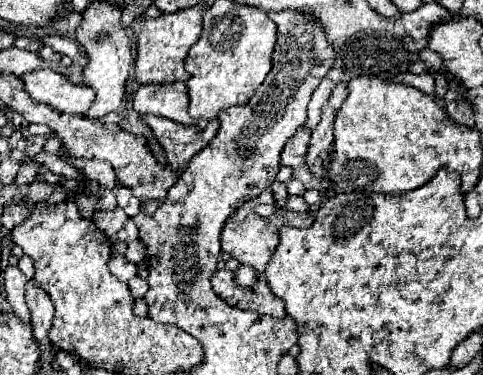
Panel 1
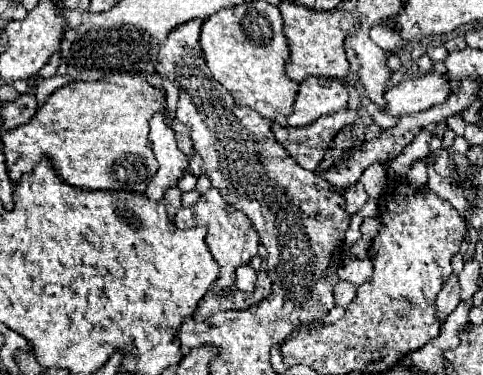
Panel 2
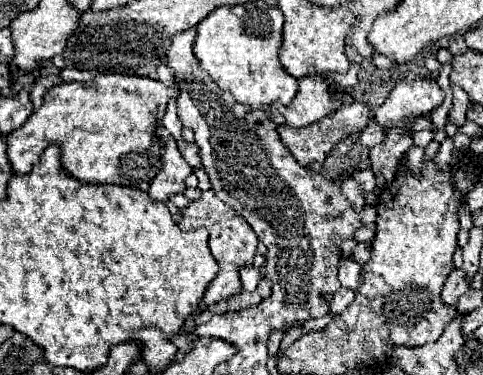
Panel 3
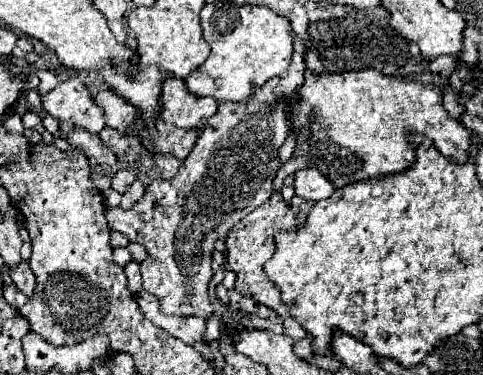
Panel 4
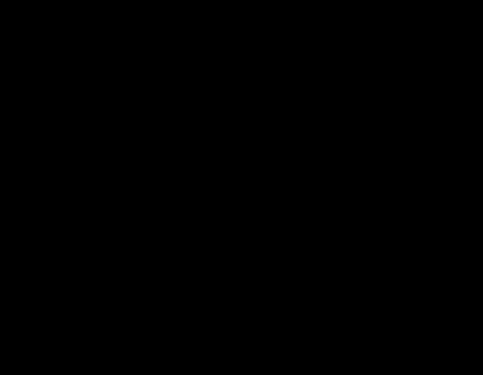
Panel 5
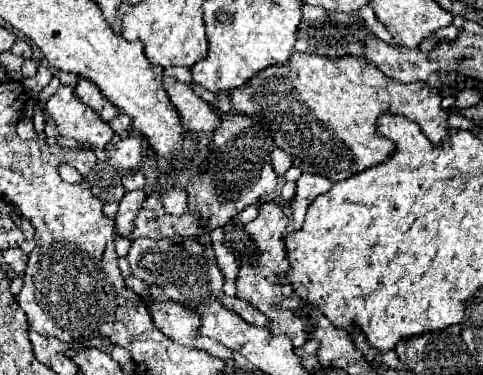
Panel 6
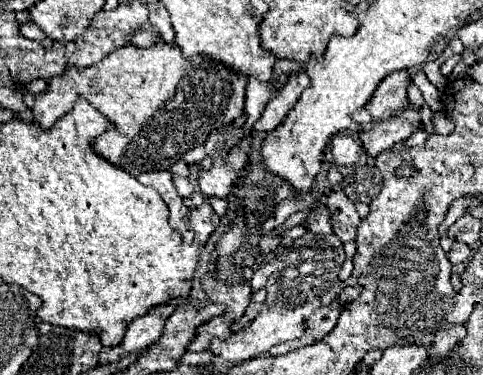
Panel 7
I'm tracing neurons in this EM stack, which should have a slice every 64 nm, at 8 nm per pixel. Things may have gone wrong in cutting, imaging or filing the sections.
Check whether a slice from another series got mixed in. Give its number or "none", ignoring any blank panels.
none

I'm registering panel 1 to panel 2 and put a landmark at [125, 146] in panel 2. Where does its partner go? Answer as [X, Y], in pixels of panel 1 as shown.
[357, 146]

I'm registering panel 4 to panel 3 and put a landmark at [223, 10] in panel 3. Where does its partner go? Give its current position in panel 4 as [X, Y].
[259, 10]

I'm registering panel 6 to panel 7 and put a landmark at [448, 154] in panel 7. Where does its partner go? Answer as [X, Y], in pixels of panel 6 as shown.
[24, 156]

